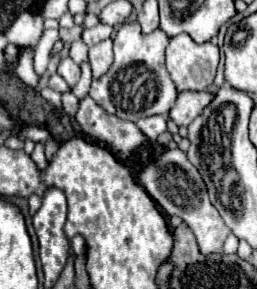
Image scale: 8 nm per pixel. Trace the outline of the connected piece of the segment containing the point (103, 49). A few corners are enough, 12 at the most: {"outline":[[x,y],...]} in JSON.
{"outline":[[112,38],[92,46],[88,60],[94,80],[112,66]]}

